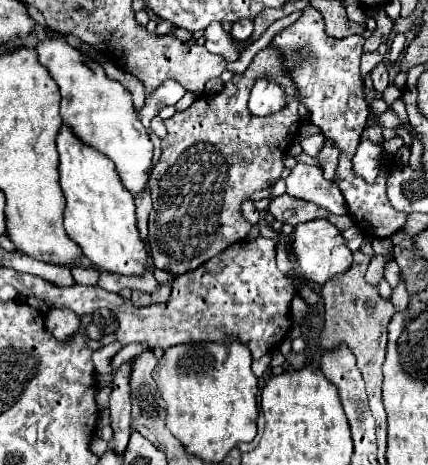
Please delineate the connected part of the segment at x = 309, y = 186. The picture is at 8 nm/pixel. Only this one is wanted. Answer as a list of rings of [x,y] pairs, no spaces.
[[[297,163],[285,181],[287,181],[289,195],[293,195],[297,199],[313,201],[319,207],[329,209],[333,215],[347,213],[345,199],[343,199],[339,187],[333,181],[327,181],[323,177],[323,171],[317,165]]]

